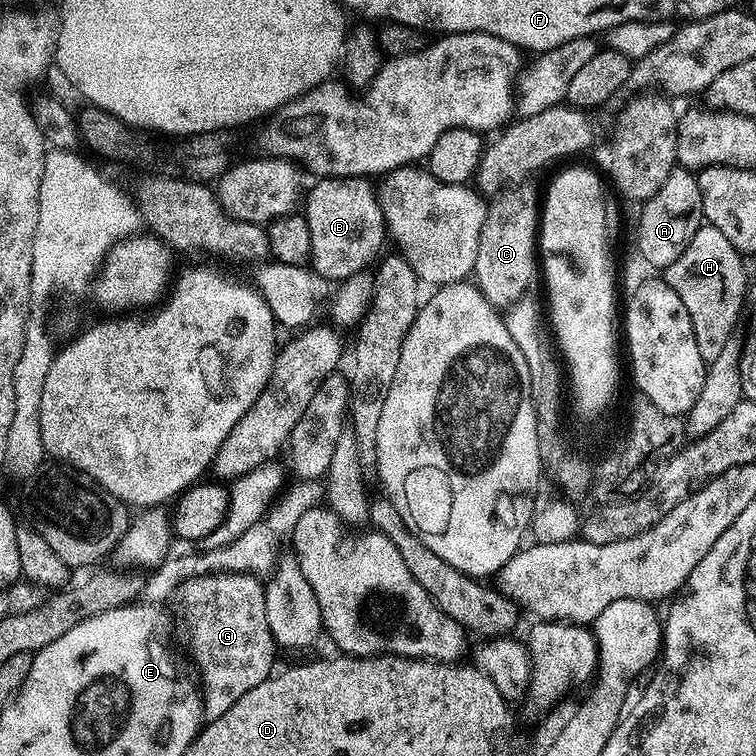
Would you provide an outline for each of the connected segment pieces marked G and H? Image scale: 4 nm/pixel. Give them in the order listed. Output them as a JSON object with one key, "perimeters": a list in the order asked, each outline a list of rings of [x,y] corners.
{"perimeters":[[[[223,573],[195,578],[181,585],[180,612],[184,615],[184,624],[188,627],[188,644],[192,647],[192,656],[196,659],[195,669],[202,685],[204,714],[208,720],[218,718],[246,694],[246,690],[254,690],[258,682],[273,675],[272,663],[276,660],[278,647],[271,636],[266,620],[265,585],[252,575]]],[[[707,222],[700,225],[698,234],[690,238],[690,246],[678,254],[674,262],[670,262],[668,268],[663,269],[662,279],[682,298],[682,303],[686,306],[686,311],[690,313],[690,326],[694,326],[694,342],[698,342],[698,354],[702,354],[705,365],[712,364],[718,354],[722,354],[722,346],[733,339],[736,323],[740,320],[740,311],[744,308],[744,294],[748,284],[748,272],[744,269],[745,257],[734,246],[730,246],[730,241],[712,224]]]]}

